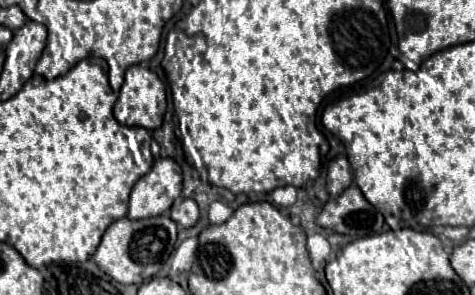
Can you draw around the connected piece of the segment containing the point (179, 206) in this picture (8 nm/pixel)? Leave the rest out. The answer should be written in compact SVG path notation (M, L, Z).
M178 197L172 205L172 221L182 227L192 227L198 221L198 205L194 199Z

